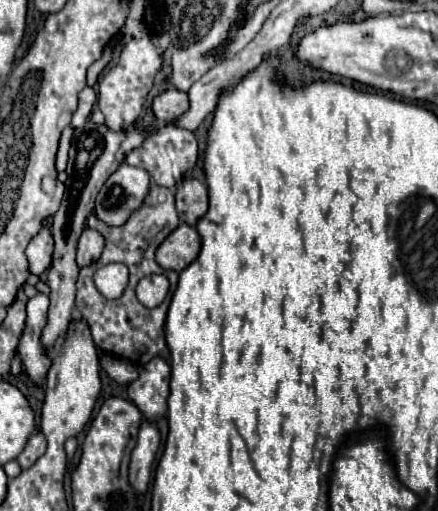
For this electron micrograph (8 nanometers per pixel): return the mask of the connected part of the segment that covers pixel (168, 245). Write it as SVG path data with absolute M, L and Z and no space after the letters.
M179 224L157 248L157 264L165 270L185 270L201 250L201 236L189 224Z

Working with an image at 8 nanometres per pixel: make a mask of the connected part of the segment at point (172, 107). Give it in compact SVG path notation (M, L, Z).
M169 88L153 100L153 112L159 122L173 122L185 110L189 110L189 96L177 88Z

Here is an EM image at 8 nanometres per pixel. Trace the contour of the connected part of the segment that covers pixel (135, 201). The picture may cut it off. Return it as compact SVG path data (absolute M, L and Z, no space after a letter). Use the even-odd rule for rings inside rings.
M121 164L99 192L95 216L107 226L123 226L145 202L149 186L151 178L145 170Z

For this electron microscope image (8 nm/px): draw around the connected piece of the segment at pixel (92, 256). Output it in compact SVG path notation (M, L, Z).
M85 228L81 238L79 238L79 248L77 248L77 266L91 266L93 262L97 262L97 258L101 256L101 250L105 246L103 236L97 230Z

